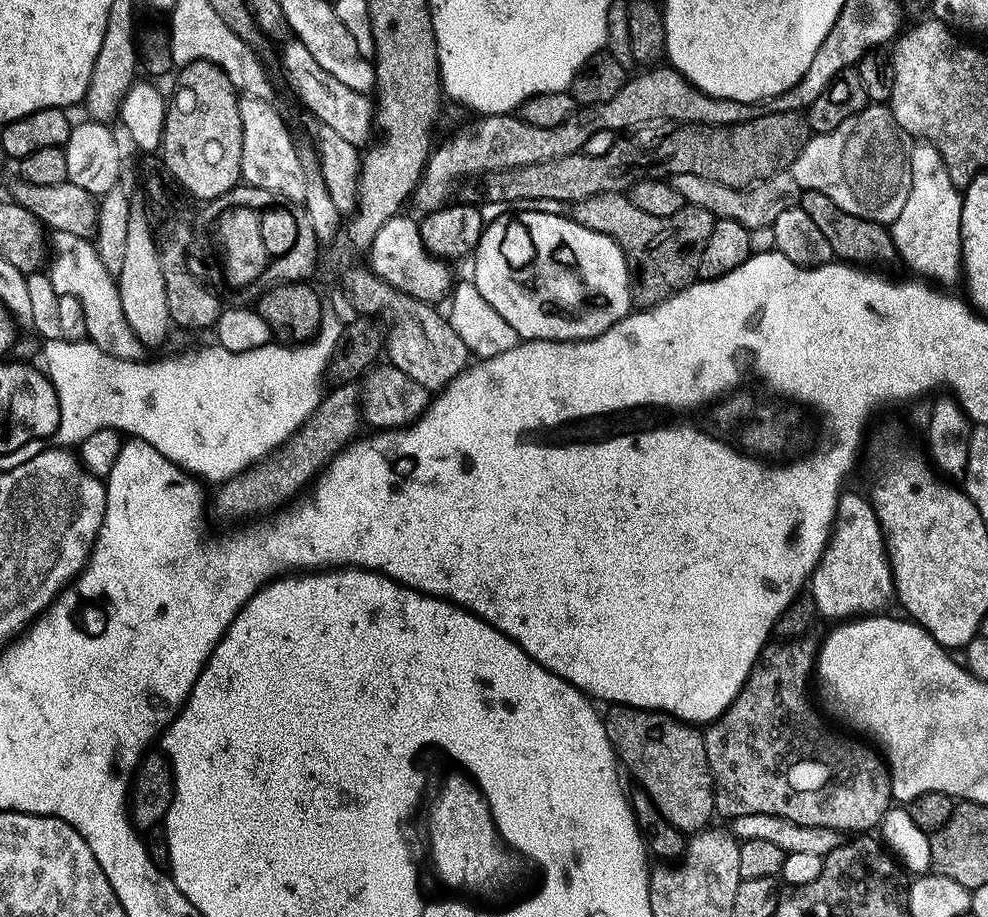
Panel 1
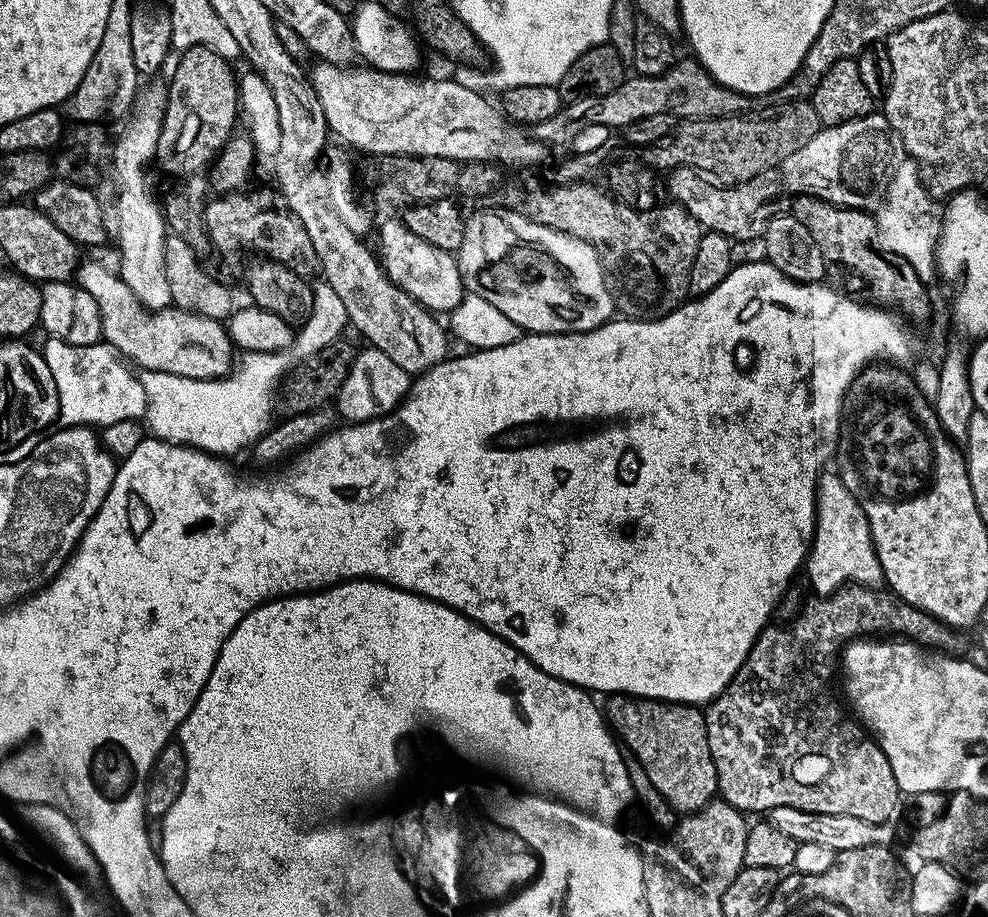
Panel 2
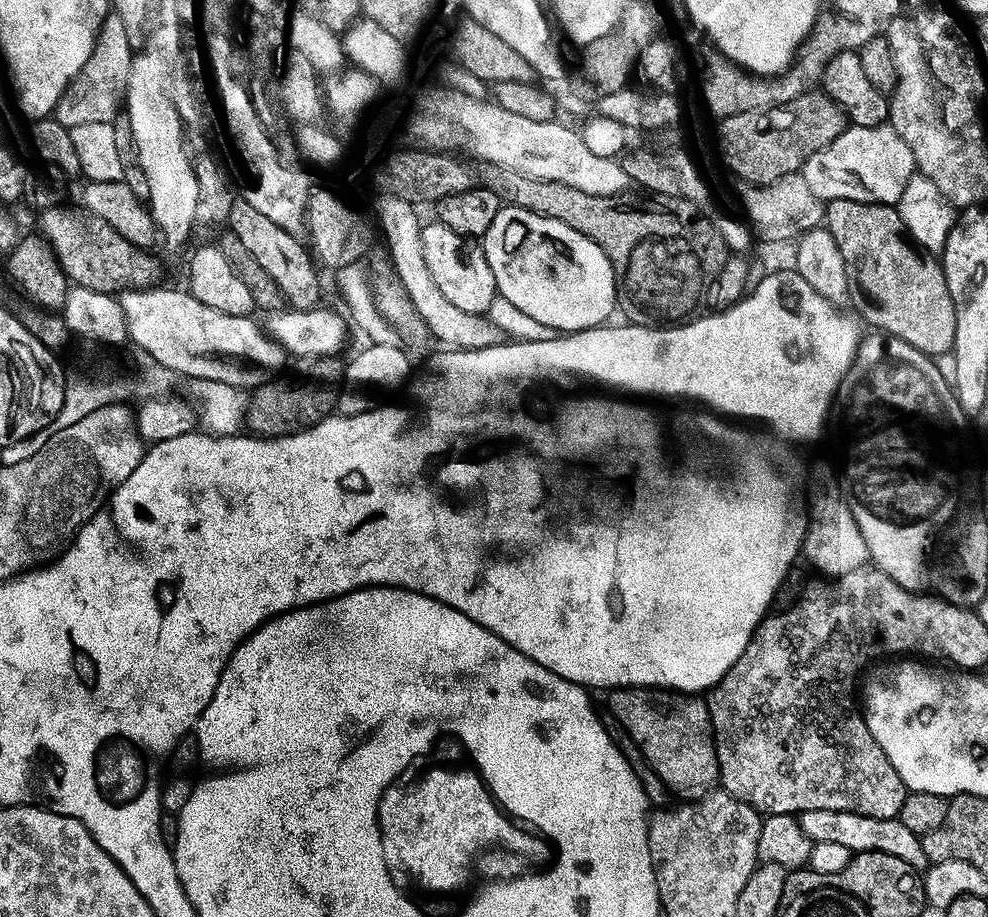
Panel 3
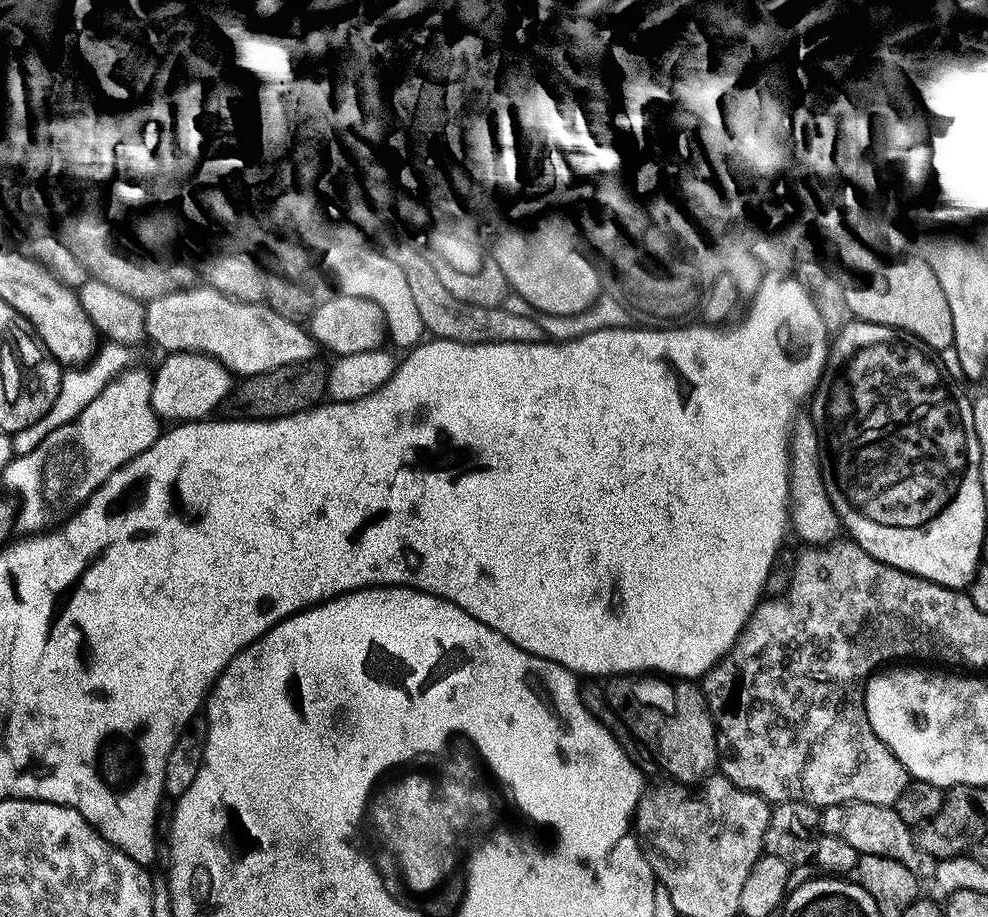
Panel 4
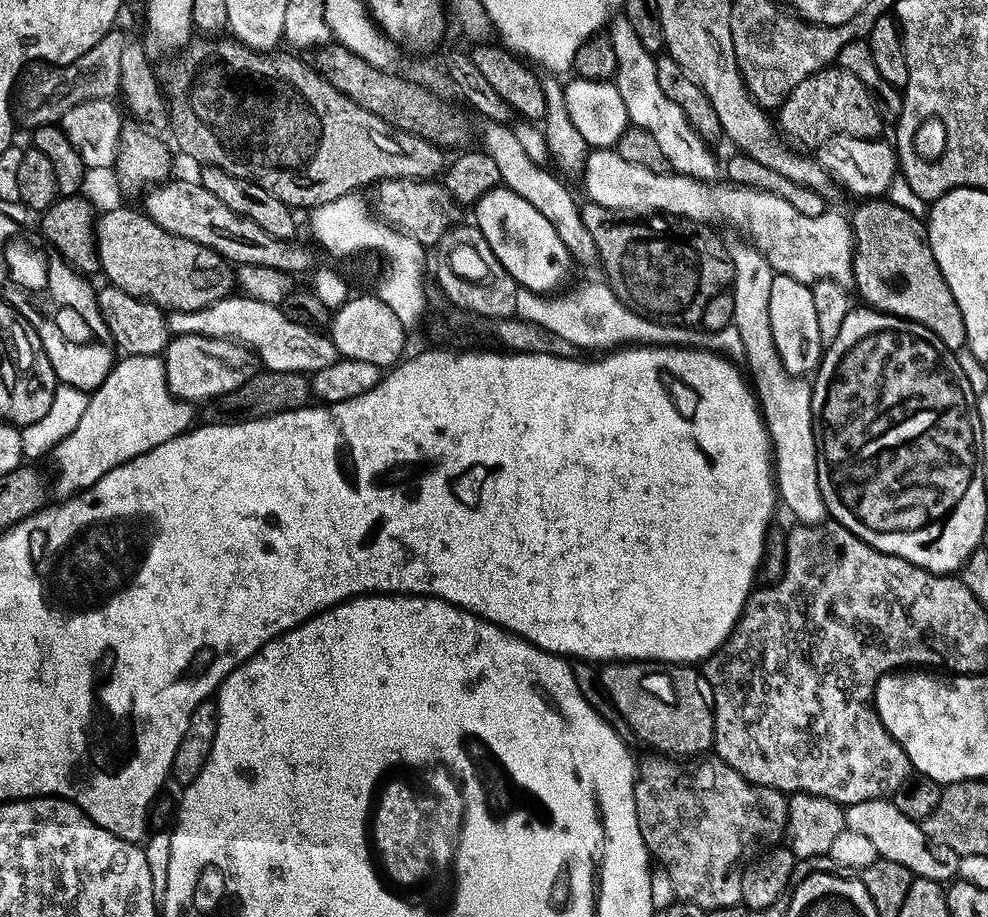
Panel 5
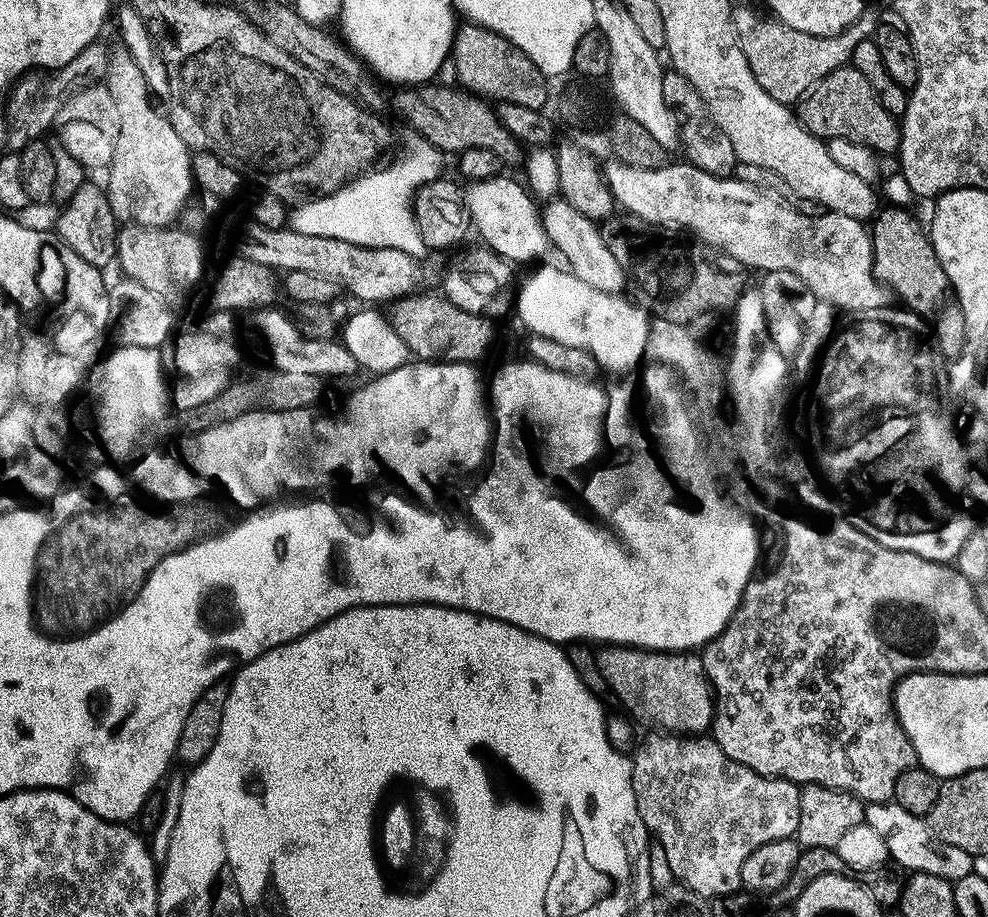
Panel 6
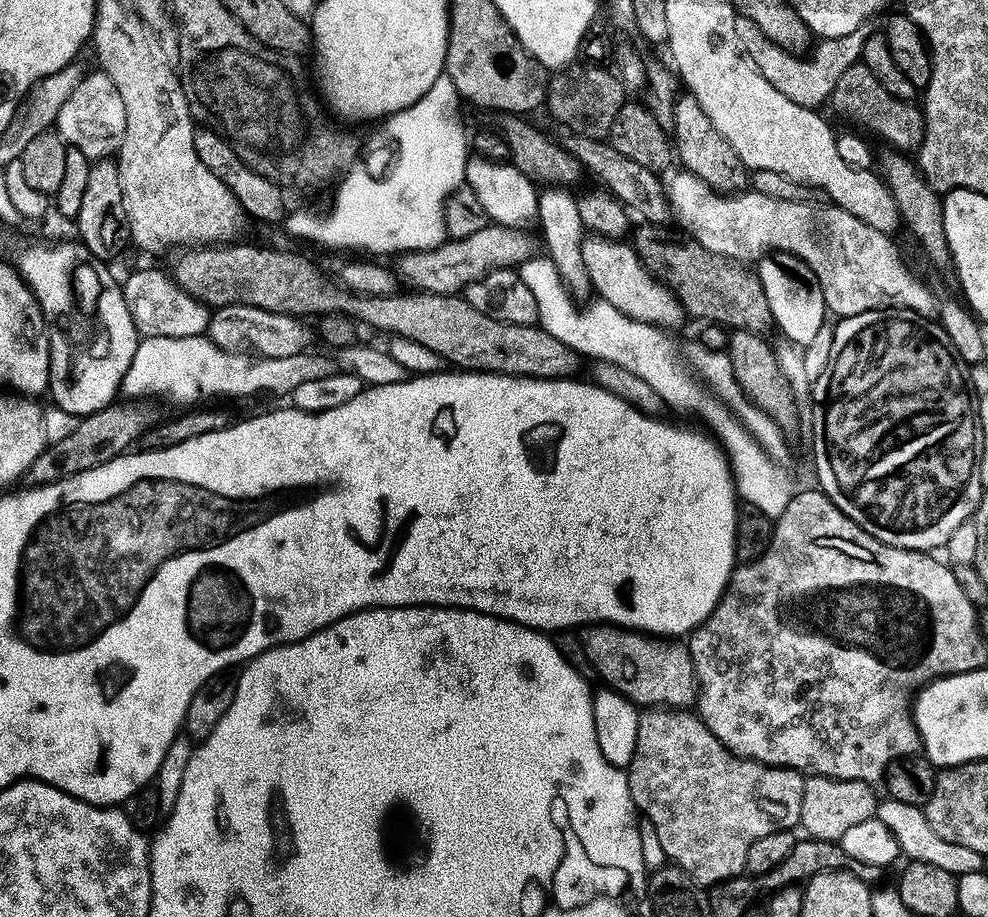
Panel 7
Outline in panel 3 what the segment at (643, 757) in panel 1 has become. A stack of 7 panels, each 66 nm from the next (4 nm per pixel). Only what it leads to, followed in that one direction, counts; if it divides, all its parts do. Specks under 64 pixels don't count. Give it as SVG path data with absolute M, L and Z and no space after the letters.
M618 688L607 693L607 711L622 722L636 745L654 766L654 774L667 784L671 795L684 802L701 800L720 783L716 739L707 703L699 695L671 690Z

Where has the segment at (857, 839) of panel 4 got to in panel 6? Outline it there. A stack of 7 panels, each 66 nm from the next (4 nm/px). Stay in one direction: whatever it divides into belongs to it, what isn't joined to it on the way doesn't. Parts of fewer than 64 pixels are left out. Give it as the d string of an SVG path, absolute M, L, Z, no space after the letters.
M895 802L868 804L864 810L864 823L882 834L889 857L908 868L909 873L938 874L938 878L953 882L972 875L972 855L966 850L958 850L958 846L942 844L939 840L930 838L927 823Z

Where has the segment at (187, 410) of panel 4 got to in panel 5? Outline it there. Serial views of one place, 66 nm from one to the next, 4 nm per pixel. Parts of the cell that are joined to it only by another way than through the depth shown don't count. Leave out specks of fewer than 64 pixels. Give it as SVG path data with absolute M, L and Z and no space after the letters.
M177 335L164 351L167 386L175 398L188 404L216 400L244 385L254 375L253 369L246 368L252 360L254 362L253 353L233 341L202 335Z

